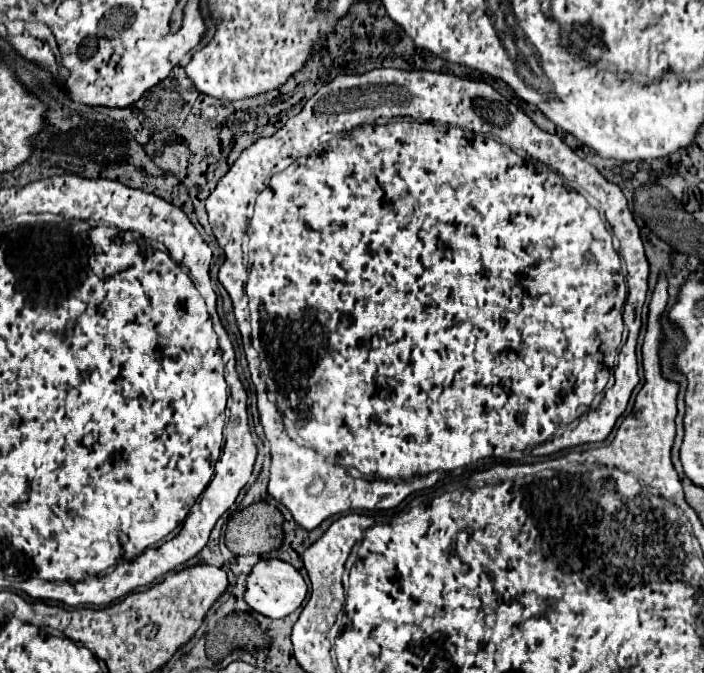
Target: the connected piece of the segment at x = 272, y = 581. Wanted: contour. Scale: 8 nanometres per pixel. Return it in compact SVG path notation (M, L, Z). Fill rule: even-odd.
M261 560L253 566L247 586L245 586L245 602L255 610L269 618L285 618L295 612L307 596L307 584L297 568L283 560Z

